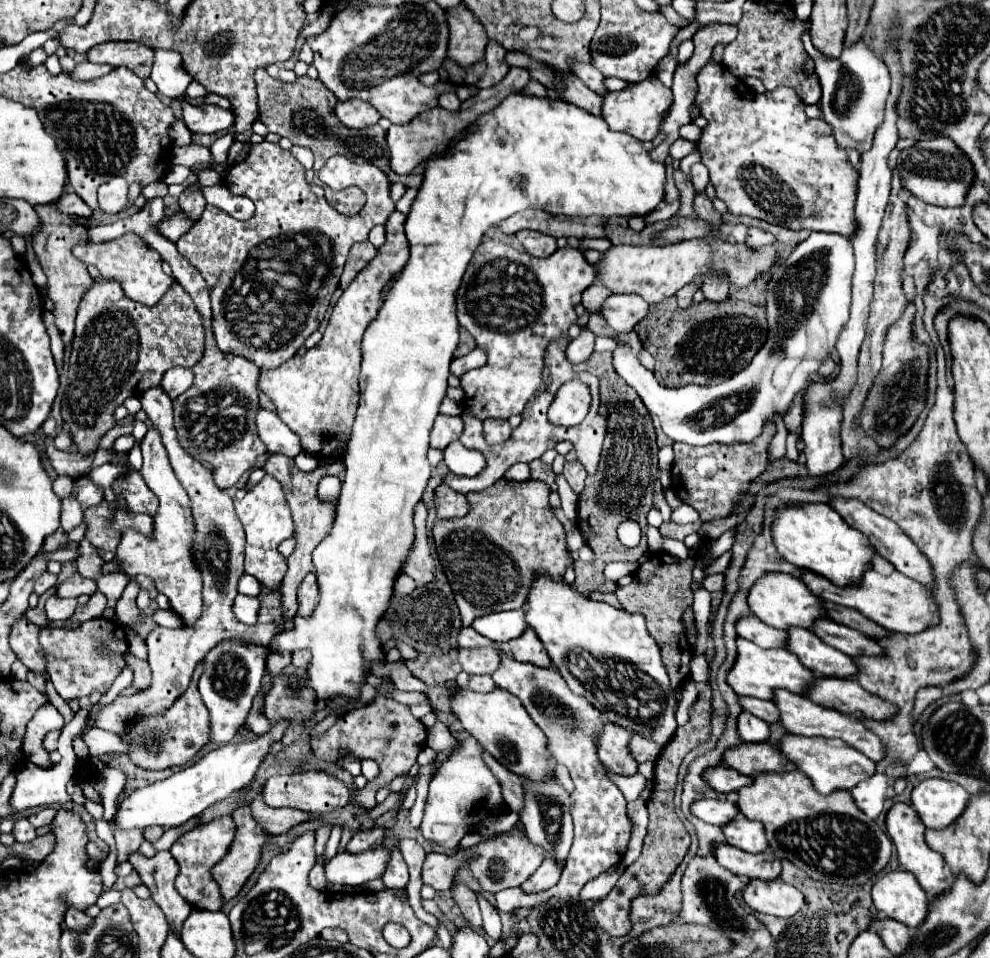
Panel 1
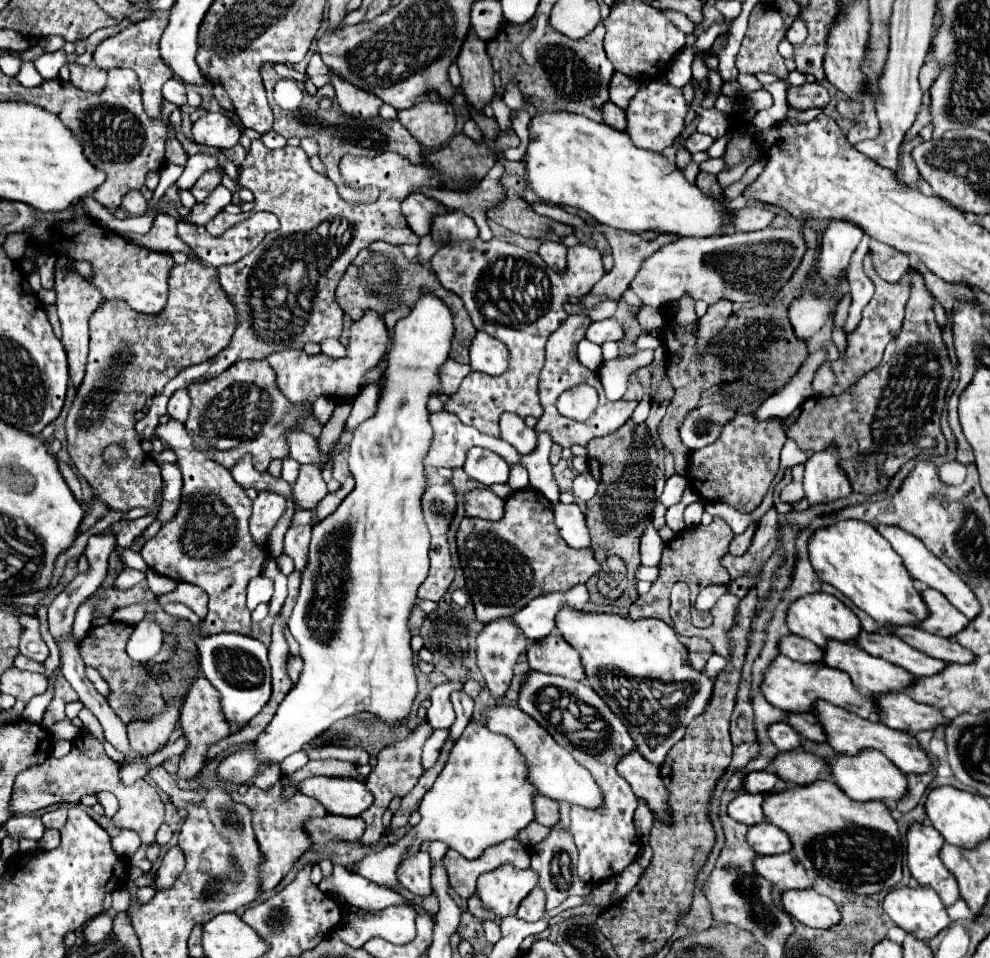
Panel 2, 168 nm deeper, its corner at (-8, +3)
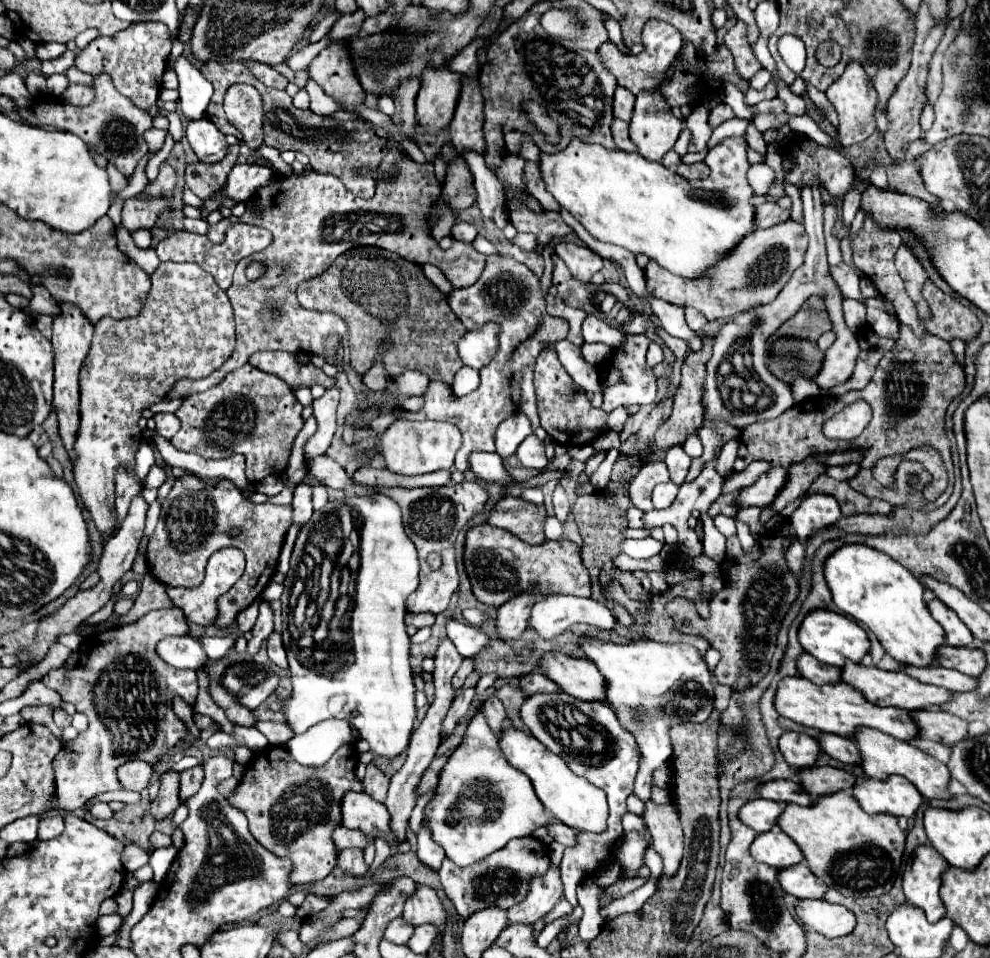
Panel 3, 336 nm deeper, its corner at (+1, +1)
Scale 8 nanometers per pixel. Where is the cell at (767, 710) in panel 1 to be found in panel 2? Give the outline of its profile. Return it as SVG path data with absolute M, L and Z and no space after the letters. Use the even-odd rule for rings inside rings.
M789 713L787 723L791 723L793 729L801 737L805 737L805 739L811 739L811 741L817 741L817 743L825 743L827 741L825 731L823 731L823 725L811 713L797 713L797 715L795 713Z

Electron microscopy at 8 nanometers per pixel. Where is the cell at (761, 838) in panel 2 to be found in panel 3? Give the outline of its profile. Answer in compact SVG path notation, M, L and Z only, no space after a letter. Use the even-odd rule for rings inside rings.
M778 827L770 829L768 833L758 833L750 845L750 855L756 861L776 869L796 865L804 859L800 847L790 837L786 837L786 833L782 833Z

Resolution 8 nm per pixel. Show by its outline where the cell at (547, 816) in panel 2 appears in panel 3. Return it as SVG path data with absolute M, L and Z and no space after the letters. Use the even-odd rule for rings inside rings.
M554 819L552 823L548 823L546 829L548 829L548 833L550 833L558 843L562 843L564 847L576 843L576 831L570 829L570 827L566 827L566 825L562 825L562 823L558 823L556 819Z

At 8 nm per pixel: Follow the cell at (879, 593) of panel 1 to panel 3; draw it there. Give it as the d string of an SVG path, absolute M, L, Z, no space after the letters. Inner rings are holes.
M932 599L928 601L928 609L932 613L932 617L942 625L944 635L946 635L946 643L954 645L954 647L966 647L974 641L970 629L958 619L958 615L948 609L940 599Z

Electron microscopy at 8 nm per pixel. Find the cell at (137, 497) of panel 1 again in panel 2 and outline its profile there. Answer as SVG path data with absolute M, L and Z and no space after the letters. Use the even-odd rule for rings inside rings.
M189 259L183 265L173 265L169 271L169 299L161 313L157 315L143 315L135 313L129 305L123 305L121 301L105 301L97 311L95 317L91 317L91 343L89 343L89 361L87 361L87 373L83 379L81 389L75 395L75 401L67 415L67 453L71 455L77 471L87 479L91 489L95 491L95 497L101 499L109 509L127 513L135 507L151 507L155 503L157 489L161 487L161 471L159 465L147 457L147 453L141 449L141 437L135 431L137 413L143 411L145 401L149 397L155 397L155 393L161 393L163 387L185 367L203 363L207 359L217 357L229 343L237 327L237 315L231 299L223 291L217 269L211 265L203 265L199 261ZM109 445L121 445L125 449L125 459L119 459L117 463L109 463L103 459L103 451Z

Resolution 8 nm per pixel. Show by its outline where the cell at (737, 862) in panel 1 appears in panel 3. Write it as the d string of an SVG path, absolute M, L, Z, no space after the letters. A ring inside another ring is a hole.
M806 863L778 869L780 887L800 899L822 899L826 885L820 885Z

